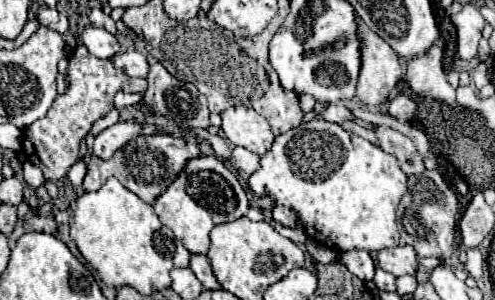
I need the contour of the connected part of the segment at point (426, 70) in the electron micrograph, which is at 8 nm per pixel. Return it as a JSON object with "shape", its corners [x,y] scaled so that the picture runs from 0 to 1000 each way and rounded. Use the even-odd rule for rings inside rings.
{"shape":[[[873,153],[857,187],[832,193],[820,233],[820,273],[844,320],[869,320],[905,347],[921,340],[917,293],[905,280],[893,227],[893,160]]]}

